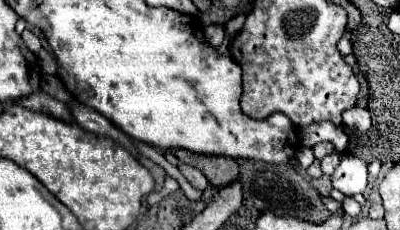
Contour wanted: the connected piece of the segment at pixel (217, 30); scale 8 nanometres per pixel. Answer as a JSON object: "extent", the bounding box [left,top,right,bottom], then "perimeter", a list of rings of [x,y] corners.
{"extent":[204,25,224,47],"perimeter":[[[208,25],[204,27],[204,37],[212,47],[220,47],[224,41],[224,27],[222,25]]]}

